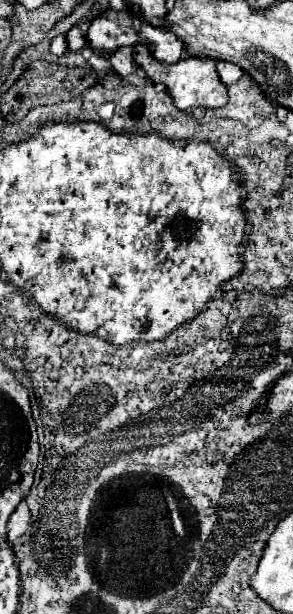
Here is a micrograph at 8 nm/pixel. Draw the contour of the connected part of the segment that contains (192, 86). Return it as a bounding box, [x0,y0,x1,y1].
[134,43,228,109]

